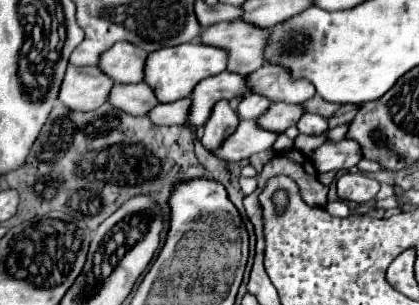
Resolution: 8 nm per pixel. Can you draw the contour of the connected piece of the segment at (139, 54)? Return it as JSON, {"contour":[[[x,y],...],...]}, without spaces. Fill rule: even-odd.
{"contour":[[[115,43],[109,51],[105,51],[105,55],[101,55],[99,67],[115,83],[141,83],[145,57],[147,51],[133,43]]]}

